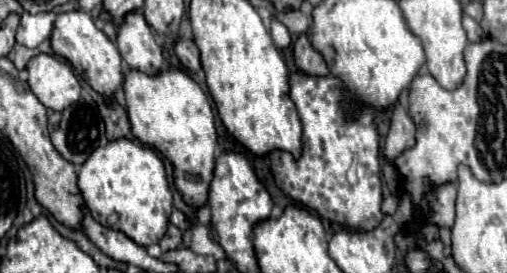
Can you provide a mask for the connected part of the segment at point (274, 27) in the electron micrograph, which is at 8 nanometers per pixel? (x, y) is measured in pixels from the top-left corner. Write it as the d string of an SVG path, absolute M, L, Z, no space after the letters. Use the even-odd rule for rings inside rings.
M271 18L271 36L273 36L273 42L277 48L285 50L291 46L291 36L289 36L287 28L281 22L277 22L275 18Z

